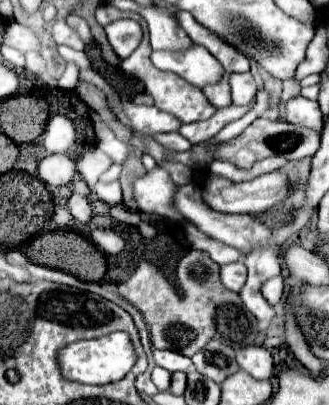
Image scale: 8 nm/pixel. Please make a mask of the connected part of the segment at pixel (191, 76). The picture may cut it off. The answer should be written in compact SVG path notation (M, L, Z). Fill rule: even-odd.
M194 44L190 52L152 52L152 64L158 70L176 72L196 88L216 84L224 76L218 60L198 44Z

